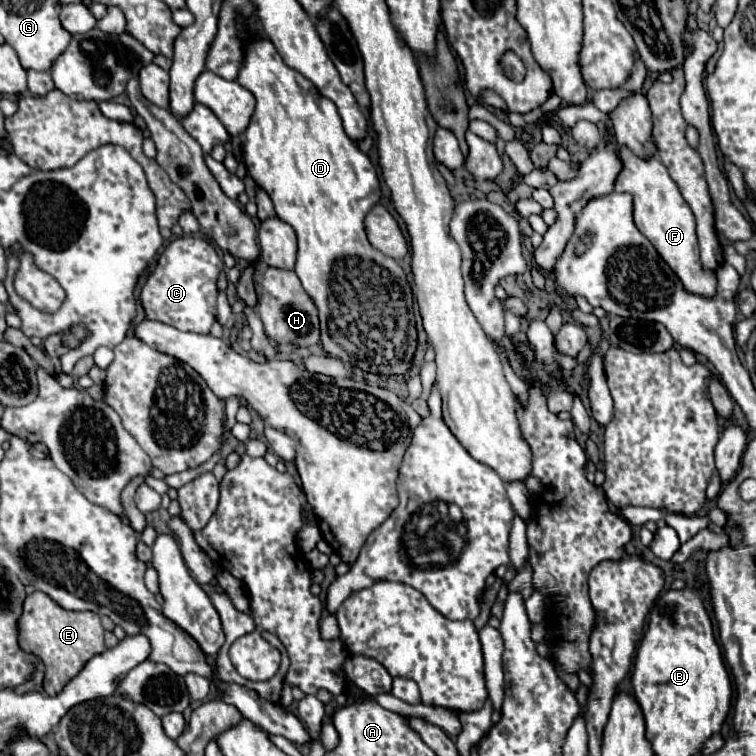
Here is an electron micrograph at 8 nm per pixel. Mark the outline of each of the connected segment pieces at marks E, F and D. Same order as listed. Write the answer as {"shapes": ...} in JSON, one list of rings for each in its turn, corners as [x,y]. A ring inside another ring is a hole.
{"shapes":[[[[35,591],[25,599],[23,615],[19,619],[19,645],[21,649],[37,655],[45,665],[43,687],[47,695],[57,695],[61,689],[83,669],[83,665],[107,647],[103,643],[103,625],[97,613],[67,611],[59,607],[47,593]]],[[[627,147],[619,149],[623,159],[623,171],[617,177],[615,191],[627,191],[633,195],[633,213],[637,229],[653,243],[661,259],[673,269],[673,273],[683,283],[683,289],[699,297],[715,297],[717,293],[717,275],[707,271],[699,259],[699,245],[695,235],[695,217],[685,199],[681,197],[675,181],[669,177],[665,165],[657,157],[647,161],[635,157]]],[[[253,39],[251,43],[247,43],[247,49],[245,49],[245,59],[243,59],[243,67],[239,71],[239,79],[237,79],[245,89],[249,89],[257,101],[255,105],[255,111],[253,111],[253,117],[251,117],[251,123],[245,131],[245,141],[243,141],[243,159],[245,159],[245,165],[247,165],[247,171],[249,175],[253,177],[253,181],[265,189],[265,193],[271,197],[273,205],[275,205],[275,211],[277,211],[277,217],[285,223],[289,223],[295,233],[297,233],[297,243],[299,243],[299,251],[297,251],[297,265],[295,265],[295,273],[297,277],[301,279],[301,285],[303,289],[309,293],[309,297],[313,299],[313,303],[317,305],[319,309],[319,323],[321,323],[321,345],[325,349],[327,355],[331,357],[337,357],[341,359],[343,363],[351,365],[351,367],[357,367],[361,369],[363,373],[375,373],[375,375],[383,375],[383,377],[389,377],[389,375],[405,375],[411,365],[413,365],[413,357],[415,357],[415,351],[417,351],[417,327],[415,327],[415,313],[413,313],[413,293],[411,293],[411,285],[405,277],[405,271],[401,269],[401,265],[383,255],[381,251],[377,251],[369,239],[367,239],[367,231],[365,231],[365,217],[367,213],[373,209],[373,205],[379,203],[379,197],[381,197],[381,189],[379,189],[379,179],[377,179],[377,173],[375,173],[375,167],[371,165],[369,157],[363,155],[359,151],[359,147],[345,135],[343,131],[343,125],[341,125],[341,117],[337,113],[337,107],[321,97],[317,93],[317,89],[297,71],[289,69],[283,59],[279,57],[279,53],[275,51],[273,43],[269,39]]]]}

